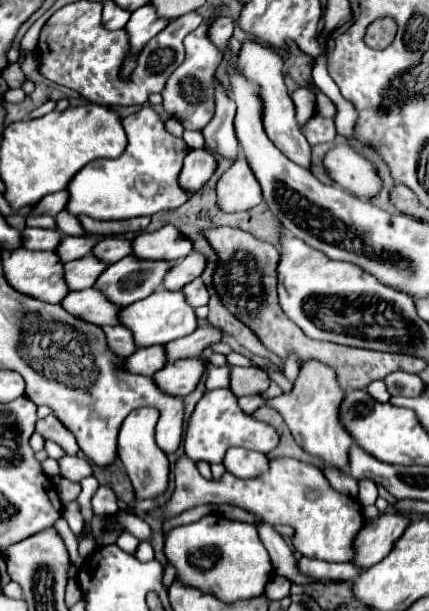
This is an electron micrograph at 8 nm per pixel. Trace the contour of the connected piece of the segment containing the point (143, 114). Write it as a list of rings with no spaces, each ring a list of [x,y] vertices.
[[[142,107],[138,113],[122,121],[128,135],[128,147],[118,159],[98,159],[82,167],[68,183],[70,199],[64,207],[70,215],[88,215],[100,221],[132,219],[140,215],[154,215],[164,209],[176,209],[188,201],[190,193],[178,187],[178,173],[182,161],[190,151],[182,139],[172,137],[164,129],[164,121],[152,107]]]

